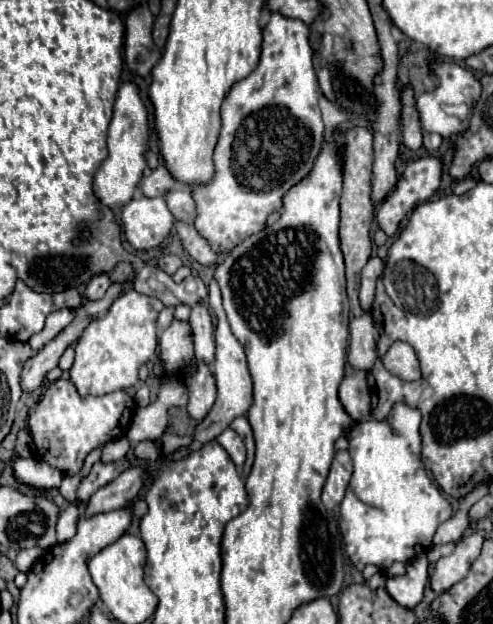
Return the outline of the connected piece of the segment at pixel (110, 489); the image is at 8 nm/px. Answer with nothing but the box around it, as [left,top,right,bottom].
[83,468,145,518]

